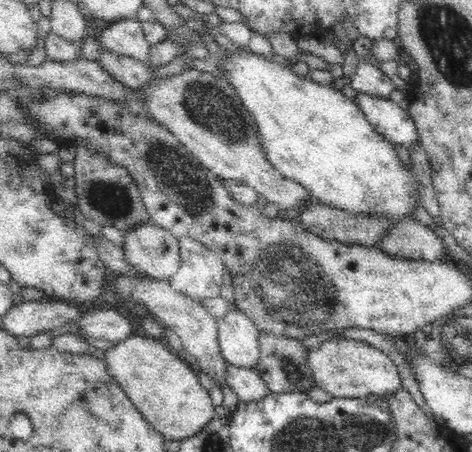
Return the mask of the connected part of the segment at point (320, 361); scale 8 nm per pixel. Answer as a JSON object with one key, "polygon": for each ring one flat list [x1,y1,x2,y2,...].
{"polygon":[[330,339,307,349,307,365,316,388,333,398,377,398,390,396,398,388,398,368,383,351,355,339]]}

